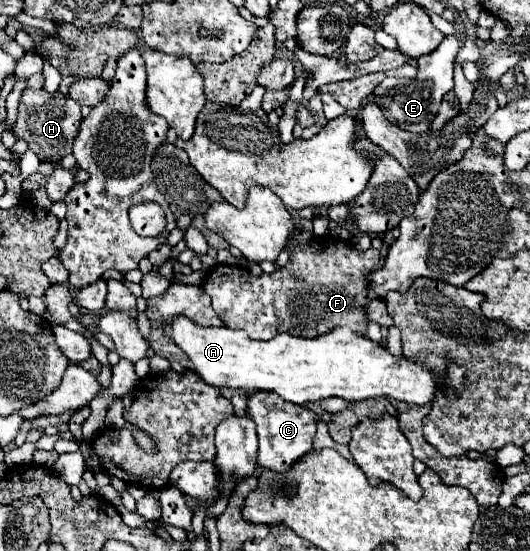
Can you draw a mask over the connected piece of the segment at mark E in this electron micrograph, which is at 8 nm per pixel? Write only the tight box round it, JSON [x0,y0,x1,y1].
[372,37,462,133]

